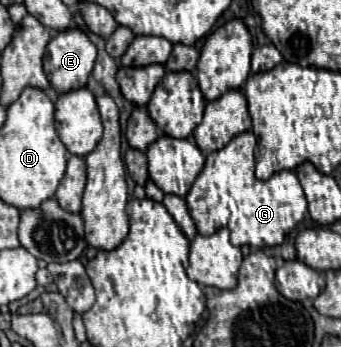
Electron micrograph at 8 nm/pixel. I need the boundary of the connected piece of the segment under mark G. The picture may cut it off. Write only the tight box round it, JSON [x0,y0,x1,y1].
[185,132,307,250]

